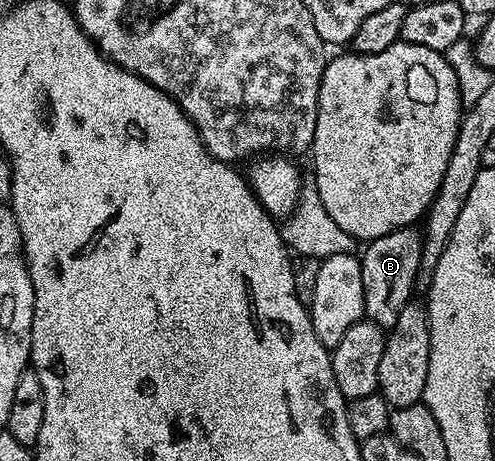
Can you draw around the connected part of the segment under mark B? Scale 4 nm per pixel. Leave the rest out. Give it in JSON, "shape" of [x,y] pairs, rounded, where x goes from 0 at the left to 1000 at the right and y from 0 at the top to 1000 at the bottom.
{"shape":[[[822,495],[794,499],[737,527],[739,544],[727,551],[735,623],[735,685],[774,716],[800,703],[808,677],[830,653],[840,603],[853,577],[853,499]]]}

